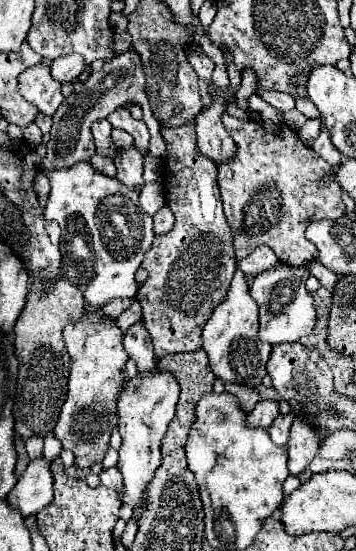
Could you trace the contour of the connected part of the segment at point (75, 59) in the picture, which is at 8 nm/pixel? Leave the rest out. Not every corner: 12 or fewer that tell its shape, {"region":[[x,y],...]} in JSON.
{"region":[[66,54],[52,62],[52,78],[74,82],[86,64],[78,54]]}

